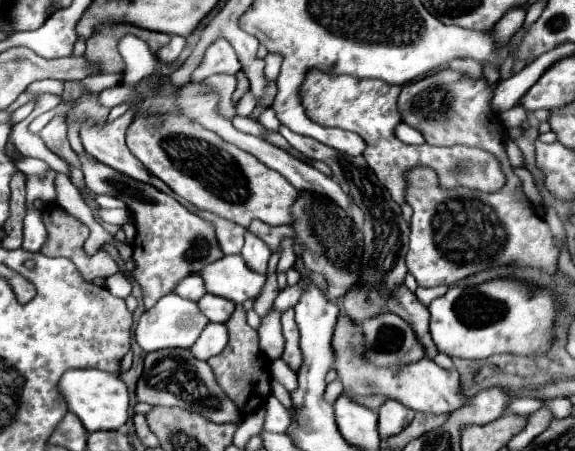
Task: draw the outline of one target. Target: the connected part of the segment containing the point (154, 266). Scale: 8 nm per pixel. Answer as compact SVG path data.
M87 152L79 154L79 162L91 194L123 198L131 212L131 220L137 230L133 240L135 270L131 272L131 278L143 288L145 308L153 308L159 298L171 294L175 284L179 284L183 278L197 274L207 264L223 258L223 252L219 252L219 244L215 240L215 226L209 220L189 212L175 198L159 192L155 186L133 180L131 176L123 176L121 172L107 168L107 164L99 164L99 160Z

